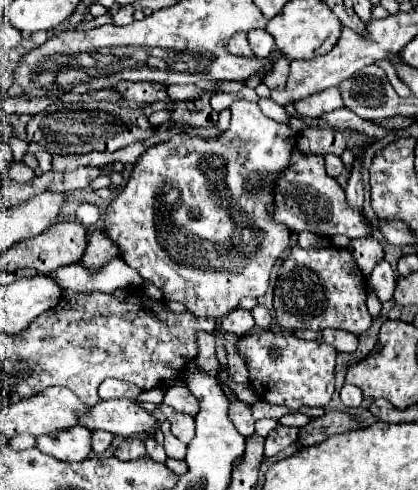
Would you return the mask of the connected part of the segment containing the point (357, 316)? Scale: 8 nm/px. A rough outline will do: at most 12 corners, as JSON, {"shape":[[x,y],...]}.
{"shape":[[294,246],[274,312],[288,330],[370,330],[346,248]]}

